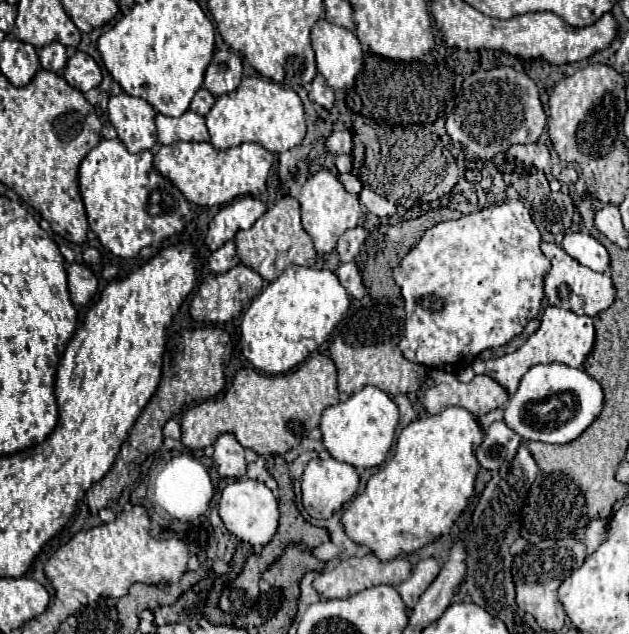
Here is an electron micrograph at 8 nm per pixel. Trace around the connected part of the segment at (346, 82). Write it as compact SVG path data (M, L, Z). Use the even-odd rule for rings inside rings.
M319 20L311 32L317 70L331 88L351 86L363 68L363 50L357 36L337 24Z

